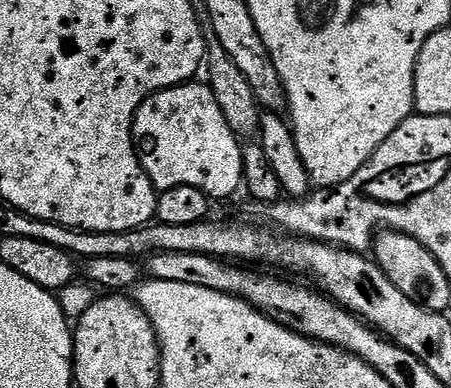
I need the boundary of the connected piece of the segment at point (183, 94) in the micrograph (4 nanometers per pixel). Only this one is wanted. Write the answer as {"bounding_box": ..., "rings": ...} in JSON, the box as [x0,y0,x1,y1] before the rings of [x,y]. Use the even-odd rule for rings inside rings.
{"bounding_box":[134,80,243,200],"rings":[[[191,80],[181,86],[173,86],[170,90],[159,90],[151,98],[145,98],[142,107],[134,113],[134,149],[138,151],[138,159],[142,161],[142,167],[146,175],[150,177],[150,183],[154,185],[155,191],[158,192],[177,186],[191,186],[192,188],[200,188],[214,200],[226,198],[229,194],[236,193],[243,185],[242,148],[243,143],[232,132],[232,128],[228,128],[228,120],[224,120],[224,112],[220,112],[220,104],[216,104],[216,96],[210,91],[209,85],[202,83],[201,86],[198,80]]]}

